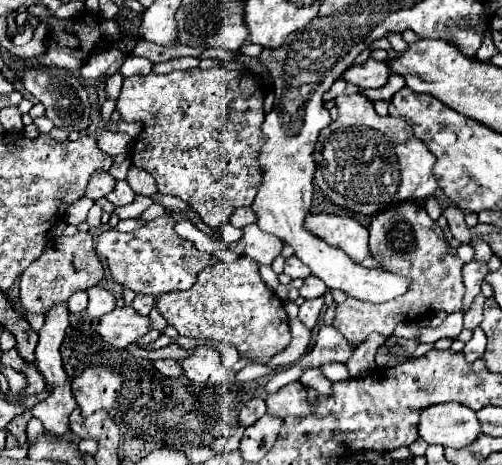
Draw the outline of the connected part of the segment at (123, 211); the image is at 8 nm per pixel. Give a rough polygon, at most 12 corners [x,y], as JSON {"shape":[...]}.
{"shape":[[135,196],[127,206],[117,208],[117,216],[139,218],[153,204],[147,196]]}

